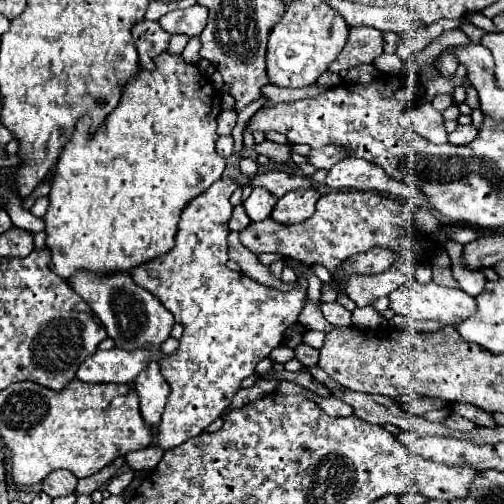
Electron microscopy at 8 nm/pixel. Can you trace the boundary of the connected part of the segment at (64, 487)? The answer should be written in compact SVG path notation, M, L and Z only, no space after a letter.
M56 470L44 478L42 490L52 498L68 496L68 494L74 494L76 482L78 482L78 478L72 476L68 470Z

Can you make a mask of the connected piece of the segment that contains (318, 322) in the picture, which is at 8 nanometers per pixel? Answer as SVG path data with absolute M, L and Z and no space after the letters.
M306 298L304 310L300 312L298 322L300 322L304 328L308 328L308 330L320 330L320 332L332 332L332 330L334 330L334 326L324 320L320 308L318 308L310 298Z

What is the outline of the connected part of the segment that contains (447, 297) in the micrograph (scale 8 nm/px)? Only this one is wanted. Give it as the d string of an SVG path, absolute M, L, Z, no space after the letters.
M412 280L412 282L406 282L404 286L398 286L390 294L390 308L396 314L408 316L412 320L436 320L440 324L456 326L458 322L476 314L476 300L458 288L446 288L446 286L438 286L434 282L420 284L416 280Z

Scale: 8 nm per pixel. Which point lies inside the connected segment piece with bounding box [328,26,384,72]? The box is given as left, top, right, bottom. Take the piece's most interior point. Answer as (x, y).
(364, 44)

